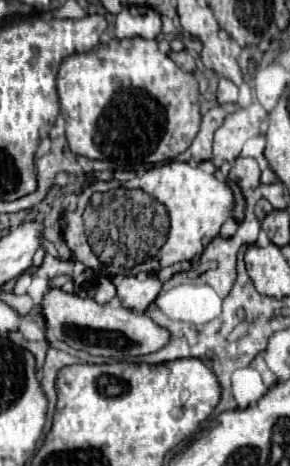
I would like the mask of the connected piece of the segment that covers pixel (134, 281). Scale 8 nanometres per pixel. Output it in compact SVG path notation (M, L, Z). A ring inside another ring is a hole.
M153 275L125 277L117 285L117 297L121 305L137 313L145 311L145 307L159 295L159 291L161 291L161 283Z

